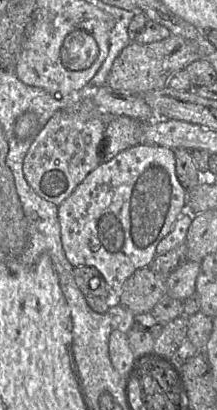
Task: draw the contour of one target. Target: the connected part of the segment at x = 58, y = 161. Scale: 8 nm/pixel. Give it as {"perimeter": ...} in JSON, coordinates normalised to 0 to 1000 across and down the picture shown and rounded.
{"perimeter":[[[267,268],[152,341],[106,393],[106,424],[134,454],[263,505],[392,439],[470,390],[488,302],[479,295],[364,290],[341,276]]]}

